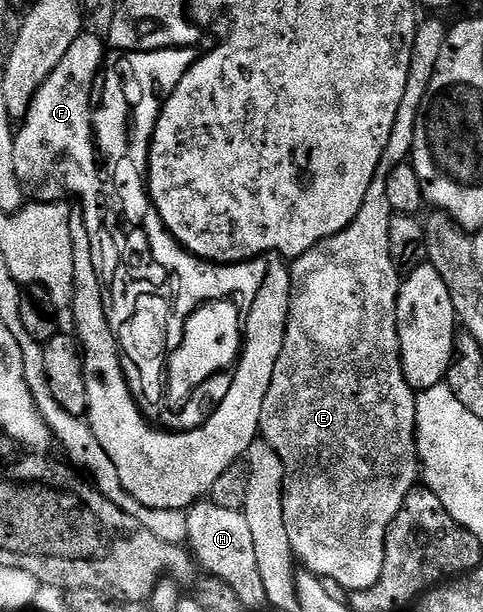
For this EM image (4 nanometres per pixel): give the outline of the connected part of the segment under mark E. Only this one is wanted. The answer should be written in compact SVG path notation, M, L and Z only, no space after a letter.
M427 21L415 30L415 50L411 52L409 63L409 77L405 83L405 95L401 99L401 107L397 111L397 119L393 123L393 131L385 151L381 155L381 163L373 175L373 183L369 183L369 191L365 191L365 203L361 203L361 211L357 211L357 219L345 227L337 235L317 243L305 255L294 258L290 262L291 271L291 302L289 303L289 319L285 327L285 343L281 347L281 355L277 359L277 367L273 367L273 383L269 383L269 391L265 391L265 403L261 403L261 419L259 420L259 432L262 440L277 451L284 467L283 479L283 518L285 519L285 532L288 533L291 546L295 552L298 564L308 573L322 577L332 586L340 585L346 591L368 589L381 579L381 567L385 567L385 535L389 523L401 511L401 503L405 503L405 495L409 495L411 489L416 488L421 477L419 463L419 448L415 442L415 398L416 390L403 374L403 364L399 354L399 332L397 331L397 299L401 275L397 267L393 267L393 259L389 259L389 223L392 219L389 199L385 195L385 179L393 167L404 164L410 158L413 147L413 131L415 120L419 114L419 104L423 98L423 90L427 88L435 73L435 64L439 58L439 52L443 50L445 25L439 21Z

